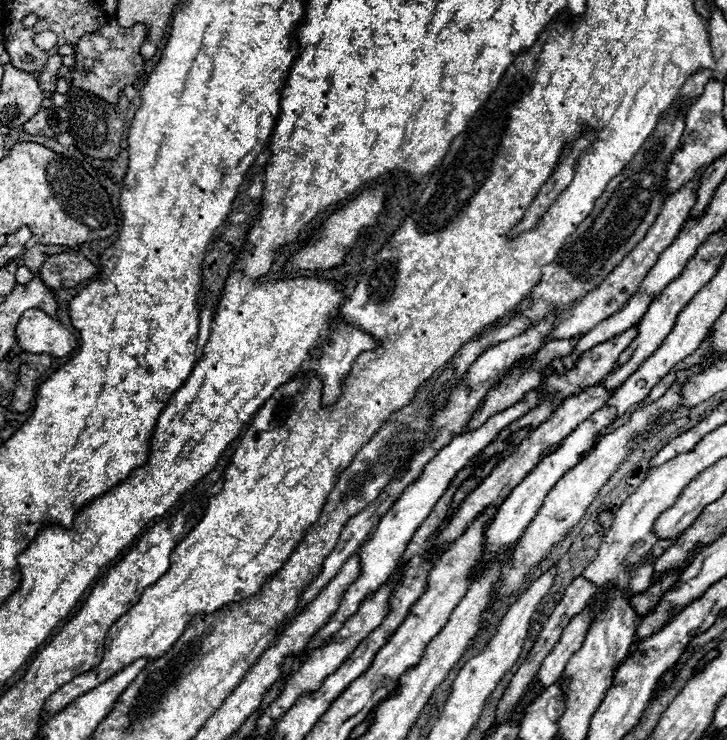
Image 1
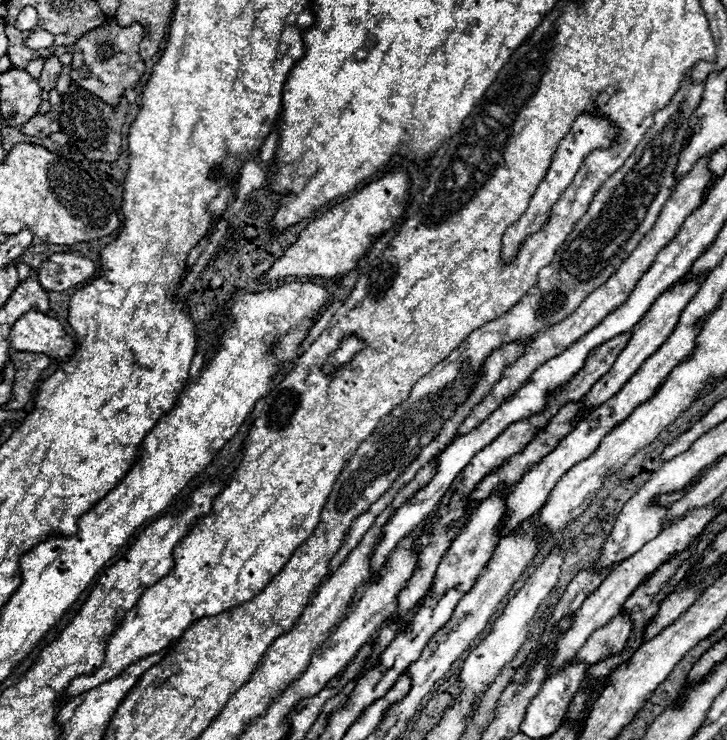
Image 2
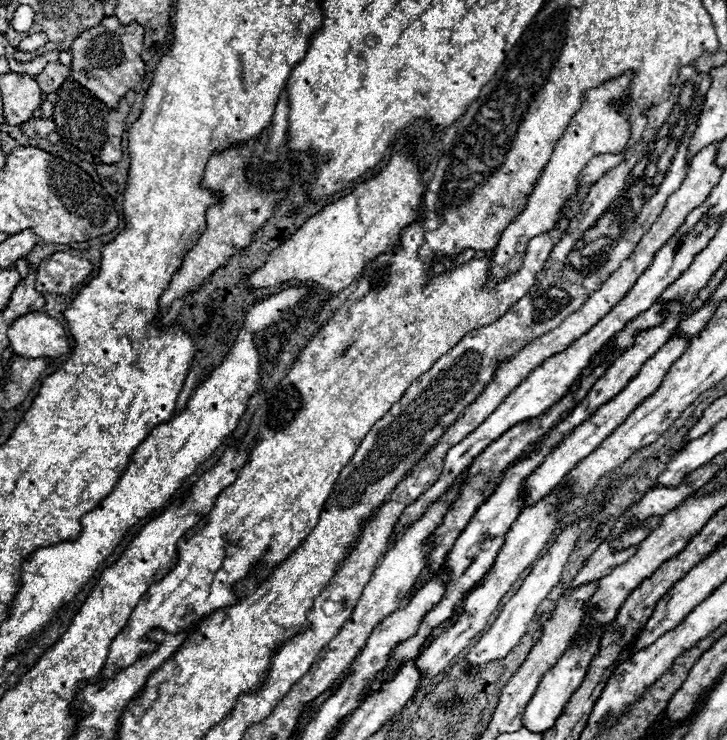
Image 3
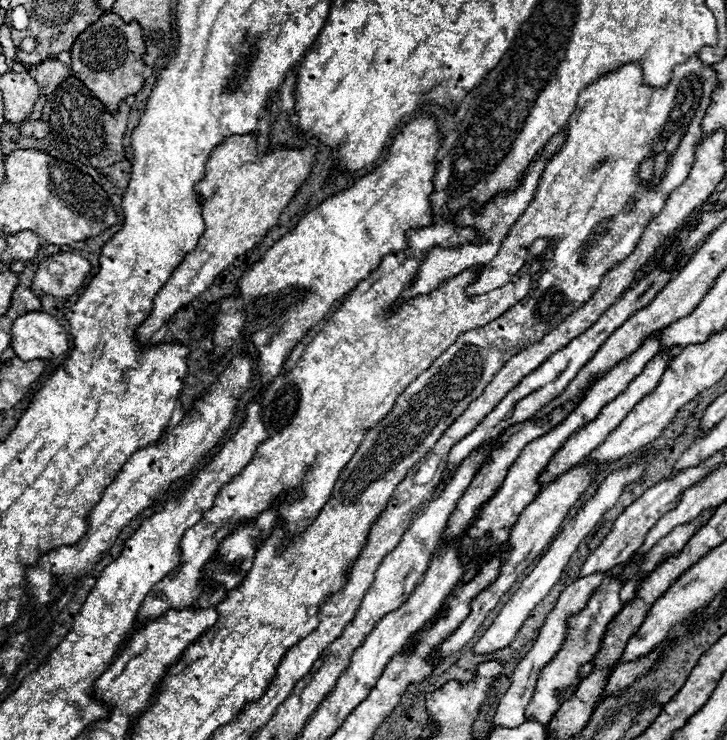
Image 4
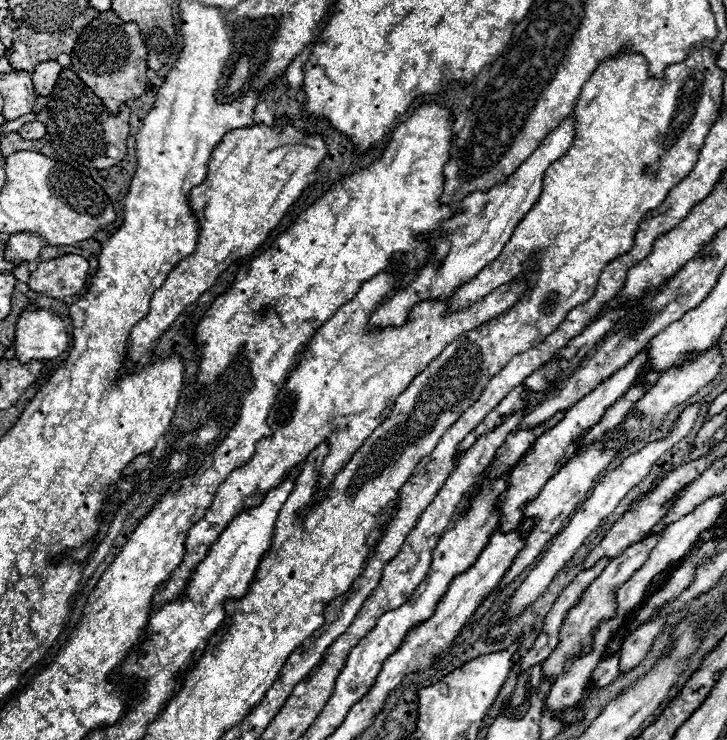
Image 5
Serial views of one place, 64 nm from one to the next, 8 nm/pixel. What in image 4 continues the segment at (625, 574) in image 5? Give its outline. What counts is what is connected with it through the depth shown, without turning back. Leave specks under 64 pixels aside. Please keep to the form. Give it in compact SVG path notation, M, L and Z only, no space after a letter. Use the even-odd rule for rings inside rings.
M634 552L626 562L622 564L616 564L614 568L610 568L604 578L602 578L602 584L596 588L596 592L592 592L592 596L588 598L588 604L584 610L580 610L578 614L570 616L568 618L568 630L566 630L566 642L564 646L560 648L560 654L556 654L542 670L540 670L540 676L538 676L538 682L536 682L536 692L532 696L532 702L528 704L528 710L526 710L526 718L534 716L540 724L548 724L554 716L554 712L558 710L558 700L554 698L554 690L562 690L566 688L568 684L572 684L578 676L578 668L592 660L594 654L598 654L600 650L600 640L604 636L604 630L606 626L610 624L610 620L620 612L622 608L622 602L618 598L618 592L622 588L622 580L620 576L624 574L624 570L630 566L630 562L634 562L638 558L638 552Z

